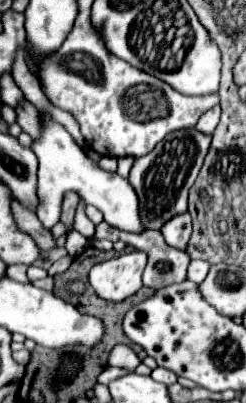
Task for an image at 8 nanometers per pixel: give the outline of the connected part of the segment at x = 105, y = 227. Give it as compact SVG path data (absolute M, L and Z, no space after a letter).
M101 221L101 223L95 225L95 235L93 235L93 239L95 239L95 241L97 241L97 239L117 241L117 239L119 239L119 241L125 241L127 245L133 245L133 247L137 247L139 251L147 253L149 261L147 261L147 267L145 267L145 273L143 273L143 285L145 285L145 287L157 289L157 287L165 287L165 285L169 285L169 283L181 283L181 281L187 279L187 267L189 267L189 263L191 263L191 255L189 255L187 251L183 251L183 249L177 249L177 247L167 245L167 243L163 241L161 231L153 231L153 229L151 229L151 231L145 231L145 233L141 233L141 235L133 235L133 233L127 233L127 231L119 231L119 229L111 227L109 223Z

